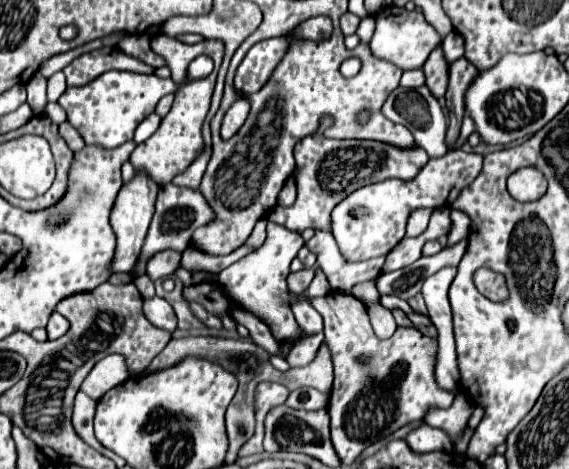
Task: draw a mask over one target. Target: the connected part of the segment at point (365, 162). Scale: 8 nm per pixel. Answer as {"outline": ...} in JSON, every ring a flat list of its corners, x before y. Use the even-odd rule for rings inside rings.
{"outline":[[320,130,302,138,294,148,296,158,296,186,298,198,292,206,276,206,268,212,268,220,276,222,292,232,302,232,306,228,322,228,330,230,330,212,334,206,344,200,354,190,382,182,386,178,410,180,420,168,428,162,428,154,422,148,400,150,390,144,370,142,370,140,330,140]]}

